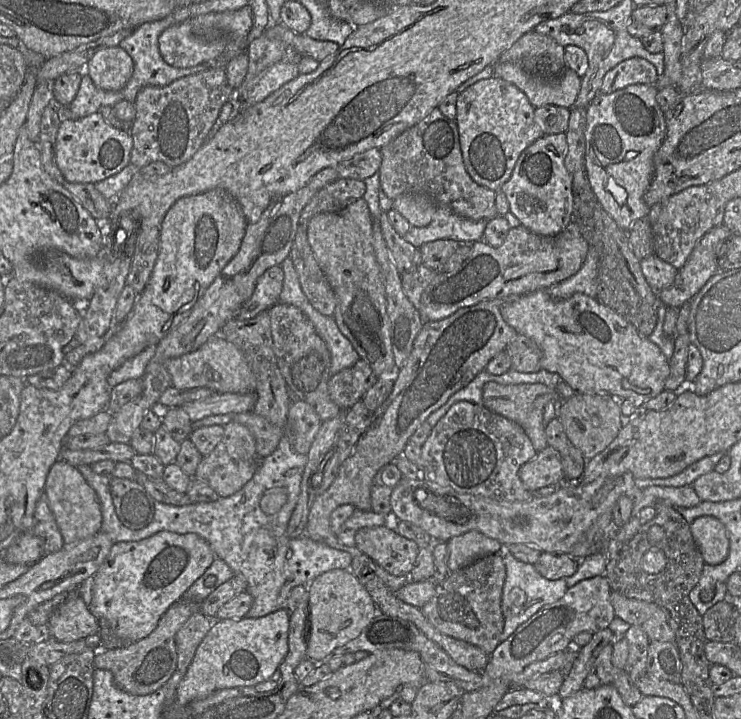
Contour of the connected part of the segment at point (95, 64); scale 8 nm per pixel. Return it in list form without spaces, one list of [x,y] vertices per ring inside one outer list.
[[[119,46],[102,49],[94,54],[85,73],[98,88],[106,91],[122,89],[133,73],[133,61]]]

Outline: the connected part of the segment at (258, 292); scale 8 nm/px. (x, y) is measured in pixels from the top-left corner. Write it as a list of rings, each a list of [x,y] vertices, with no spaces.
[[[280,265],[267,269],[258,279],[250,298],[242,305],[235,318],[247,320],[275,305],[282,291],[284,273]]]

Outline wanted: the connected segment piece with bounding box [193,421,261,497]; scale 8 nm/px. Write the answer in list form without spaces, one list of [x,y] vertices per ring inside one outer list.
[[[230,421],[223,430],[220,442],[209,454],[202,456],[193,477],[207,483],[220,497],[228,497],[253,477],[261,460],[256,453],[255,439],[245,426]]]

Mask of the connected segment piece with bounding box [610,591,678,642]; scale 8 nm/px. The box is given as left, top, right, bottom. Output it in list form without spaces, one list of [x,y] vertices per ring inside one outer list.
[[[612,591],[615,616],[644,630],[650,641],[675,642],[678,623],[669,611],[655,603],[630,599]]]

